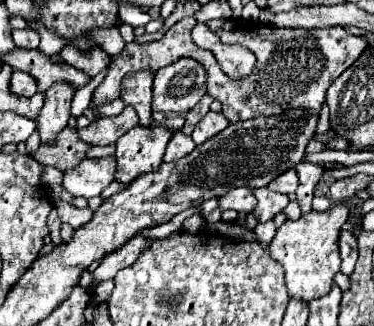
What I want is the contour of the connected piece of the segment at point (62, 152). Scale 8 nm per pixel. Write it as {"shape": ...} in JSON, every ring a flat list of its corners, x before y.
{"shape":[[64,128,62,136,58,136,58,144,54,144,54,148,38,148,38,152,34,154,34,158,40,164,50,164,50,166,58,166,58,164,70,164,70,166,60,166,62,172,74,170,84,158,86,152,92,146,84,140,78,138,78,130,76,128]]}

